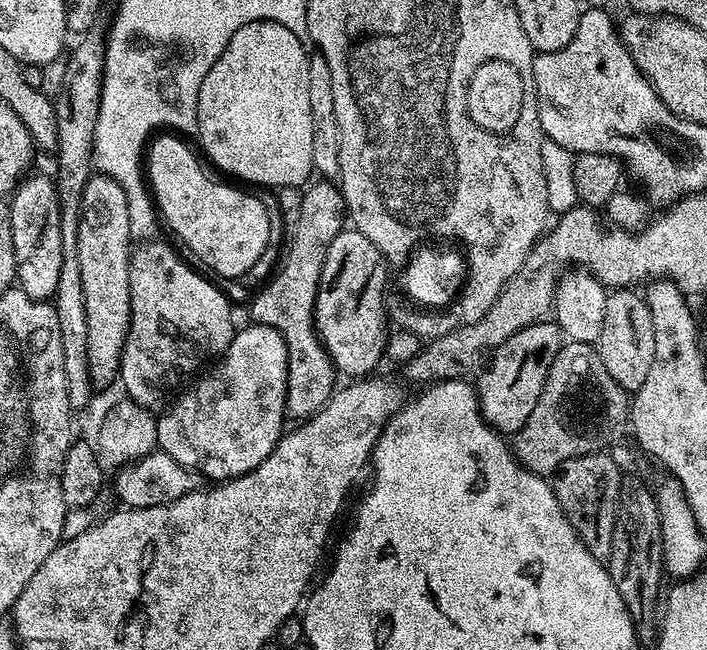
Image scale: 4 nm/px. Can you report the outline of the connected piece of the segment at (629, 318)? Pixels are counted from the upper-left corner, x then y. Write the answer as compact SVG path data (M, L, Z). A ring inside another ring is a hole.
M616 290L609 295L606 318L602 318L602 334L598 334L594 345L606 366L606 371L610 373L610 378L614 378L614 382L618 382L618 386L622 386L629 394L635 394L642 382L646 382L646 374L650 374L650 366L654 363L654 322L650 318L647 299L636 292L639 291Z

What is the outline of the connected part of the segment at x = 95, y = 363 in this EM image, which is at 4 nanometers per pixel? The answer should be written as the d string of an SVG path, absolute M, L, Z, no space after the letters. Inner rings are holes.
M94 174L86 182L86 190L82 190L77 242L85 300L89 378L100 389L117 379L132 321L130 266L134 237L130 230L130 210L126 210L126 190L122 190L114 178Z

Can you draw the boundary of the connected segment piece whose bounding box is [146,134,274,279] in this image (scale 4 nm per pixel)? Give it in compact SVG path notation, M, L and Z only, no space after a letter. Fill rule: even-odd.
M157 135L146 148L146 180L163 223L165 220L172 227L173 234L209 268L207 269L209 273L217 272L216 276L220 278L223 276L230 279L242 278L246 270L250 270L250 266L258 262L262 250L266 250L268 241L273 239L272 220L268 217L267 206L258 197L251 196L242 189L231 188L230 185L207 176L203 166L200 165L201 157L199 155L196 157L176 137L179 135L168 135L172 136Z

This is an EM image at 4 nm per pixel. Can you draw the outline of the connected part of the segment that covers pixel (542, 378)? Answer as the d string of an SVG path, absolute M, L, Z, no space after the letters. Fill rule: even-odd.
M537 322L518 330L518 334L514 334L503 346L492 353L486 367L478 376L480 413L483 414L484 420L489 426L501 434L515 434L520 431L522 426L526 426L526 418L530 418L534 406L538 406L538 394L542 394L542 386L546 386L546 374L550 370L558 350L565 342L564 333L554 322Z

